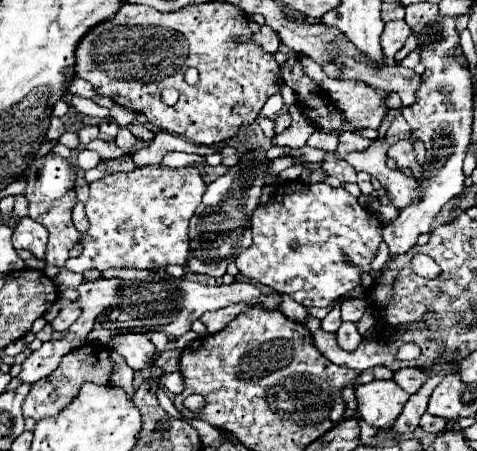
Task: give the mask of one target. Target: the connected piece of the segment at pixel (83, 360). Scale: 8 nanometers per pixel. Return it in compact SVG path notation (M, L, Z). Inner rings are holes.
M86 344L84 348L78 348L76 352L70 352L68 356L64 356L64 360L60 362L60 366L56 368L56 372L52 372L52 376L46 376L44 380L36 382L30 390L30 394L24 400L24 418L34 418L34 420L42 420L46 416L56 416L62 408L66 408L72 398L78 394L82 382L96 382L96 384L108 384L108 374L112 370L112 360L110 360L110 352L104 346L96 346L96 344Z

